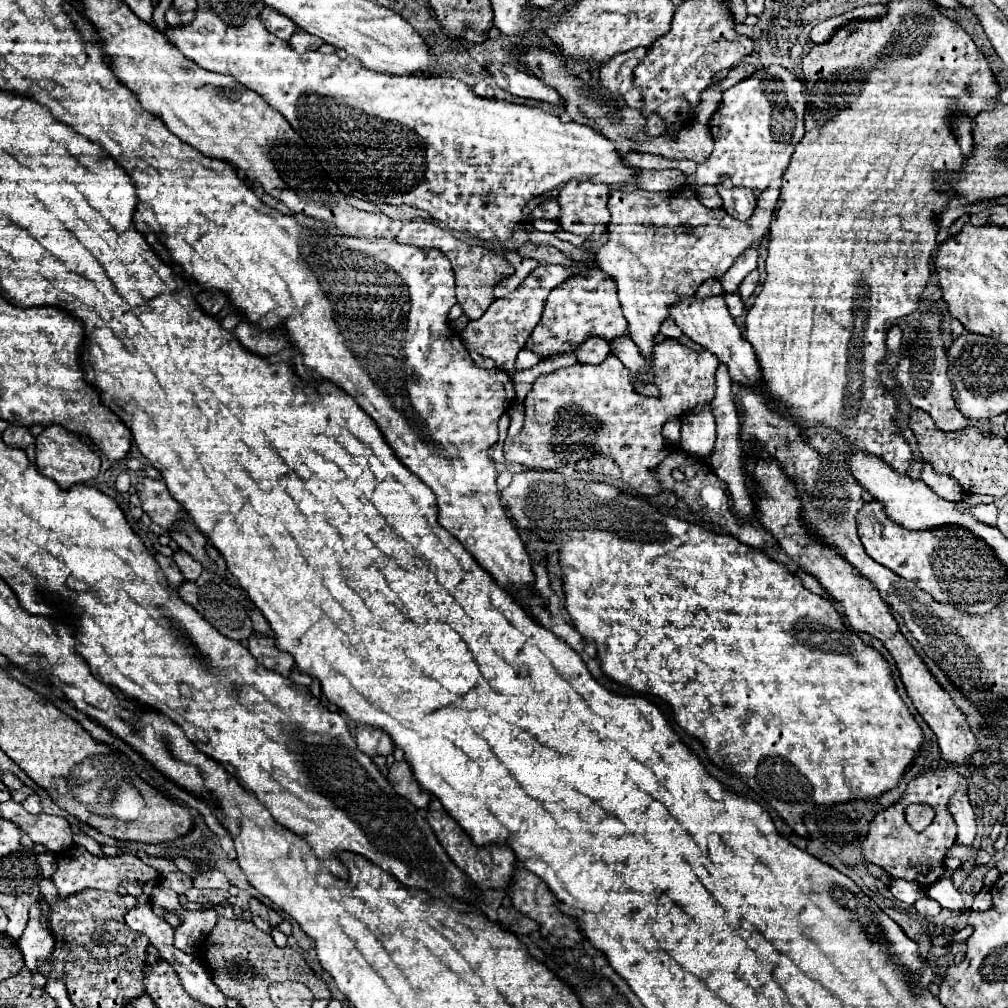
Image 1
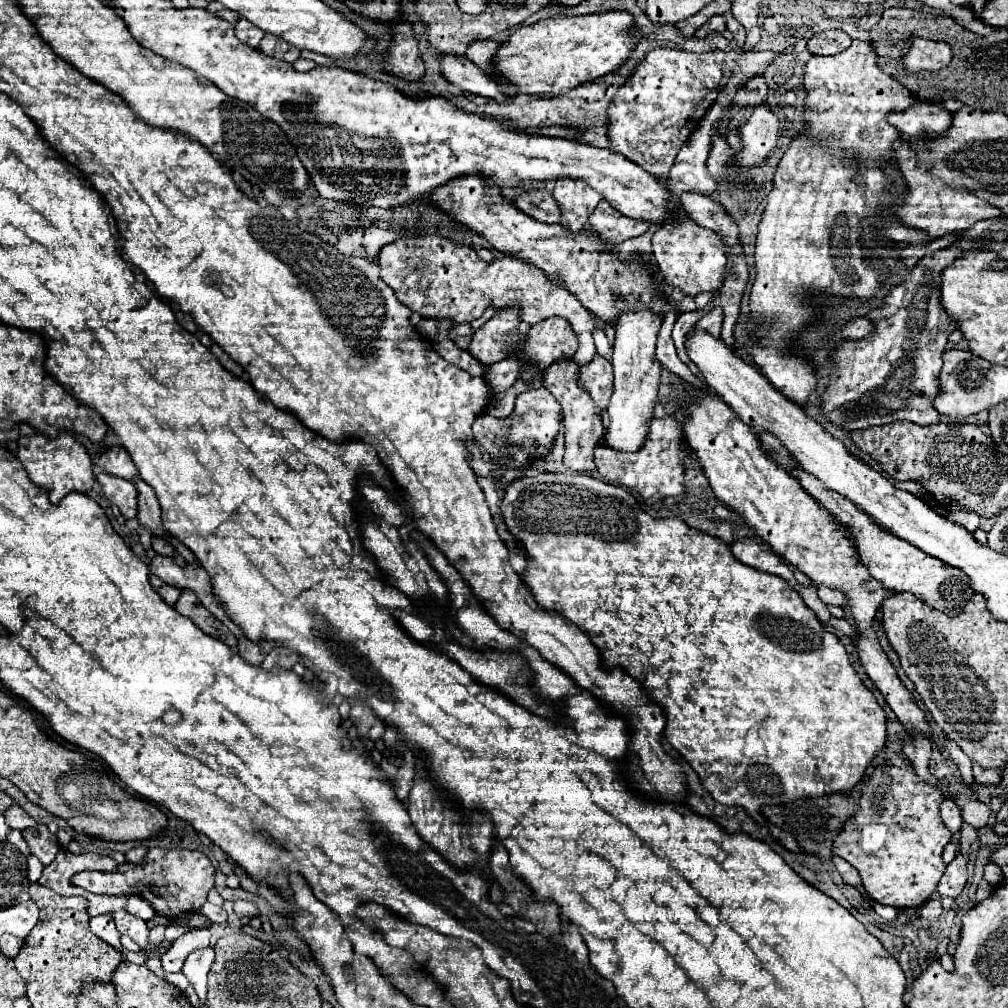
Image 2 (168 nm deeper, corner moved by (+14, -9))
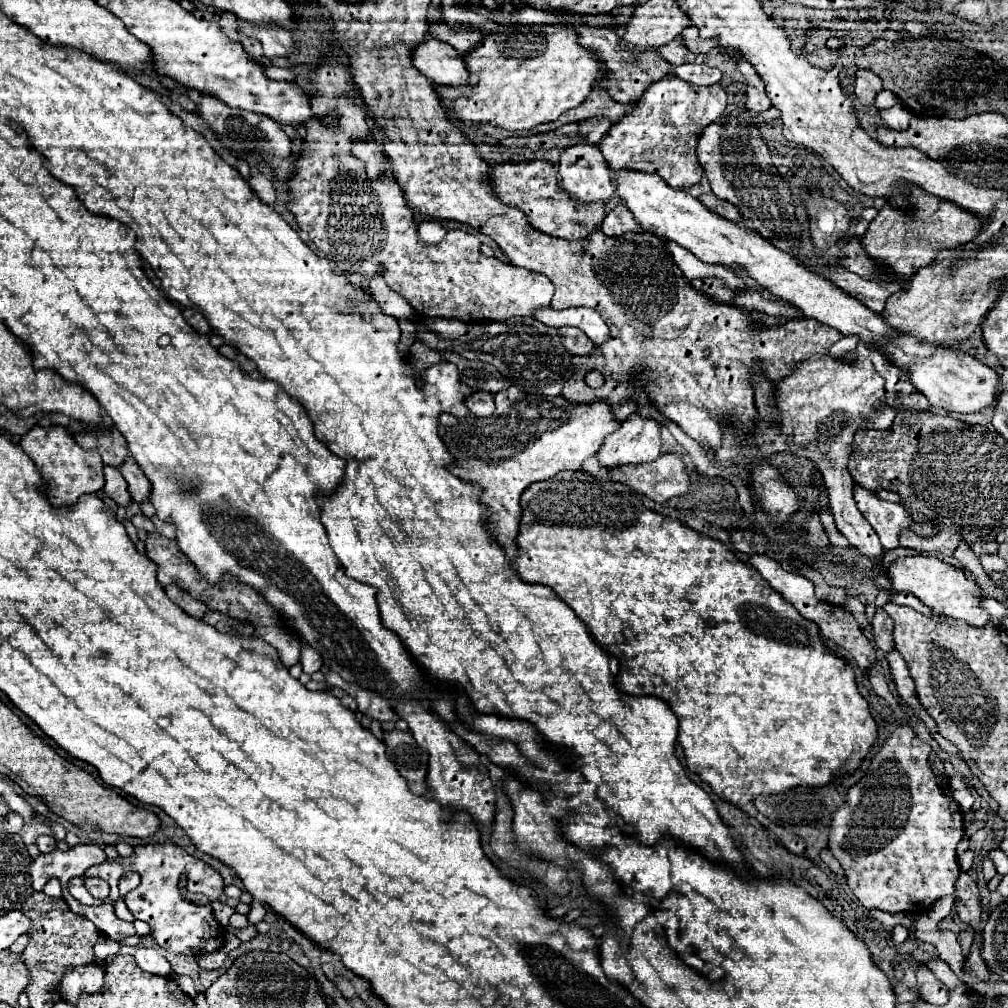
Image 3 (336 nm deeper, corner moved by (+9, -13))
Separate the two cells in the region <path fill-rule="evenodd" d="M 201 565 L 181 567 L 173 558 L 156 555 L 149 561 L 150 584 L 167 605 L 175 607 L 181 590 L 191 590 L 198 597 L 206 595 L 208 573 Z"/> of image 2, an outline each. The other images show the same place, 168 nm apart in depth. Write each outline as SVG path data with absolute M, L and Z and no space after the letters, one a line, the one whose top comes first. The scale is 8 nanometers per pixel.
M156 555L149 561L149 573L159 577L166 585L177 587L180 590L191 590L198 597L206 595L208 589L208 573L201 565L188 564L181 567L173 558Z
M154 575L149 577L149 581L154 591L160 595L163 601L166 602L167 605L175 607L175 603L178 601L178 598L181 595L181 590L177 587L166 585L166 583L163 583L159 577L155 577Z

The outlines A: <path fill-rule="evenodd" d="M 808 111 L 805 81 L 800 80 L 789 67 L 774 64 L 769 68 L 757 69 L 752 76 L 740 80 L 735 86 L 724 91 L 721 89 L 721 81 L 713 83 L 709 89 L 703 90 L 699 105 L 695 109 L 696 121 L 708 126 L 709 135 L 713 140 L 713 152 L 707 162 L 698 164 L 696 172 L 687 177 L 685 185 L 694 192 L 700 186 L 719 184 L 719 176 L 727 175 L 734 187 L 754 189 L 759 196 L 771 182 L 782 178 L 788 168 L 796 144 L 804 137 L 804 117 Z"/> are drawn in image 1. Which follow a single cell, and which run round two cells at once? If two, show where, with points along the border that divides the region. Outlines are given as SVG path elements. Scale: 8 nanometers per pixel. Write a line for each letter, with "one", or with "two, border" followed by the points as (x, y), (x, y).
A: two, border (723, 91), (720, 103), (710, 114), (707, 123)

